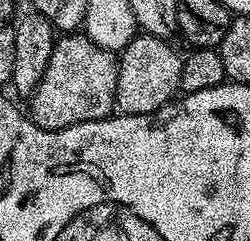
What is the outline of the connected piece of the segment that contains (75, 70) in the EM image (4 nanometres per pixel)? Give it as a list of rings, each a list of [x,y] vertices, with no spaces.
[[[65,33],[56,40],[46,72],[28,100],[28,114],[33,123],[48,131],[67,129],[83,121],[107,119],[114,114],[117,101],[117,59],[114,52],[97,47],[84,33]]]

